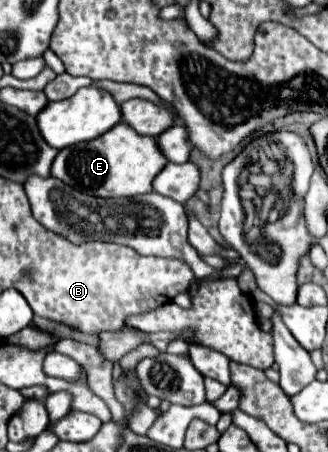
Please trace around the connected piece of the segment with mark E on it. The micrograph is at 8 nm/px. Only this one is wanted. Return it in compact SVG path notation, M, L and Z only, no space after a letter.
M118 122L110 132L106 132L106 136L100 136L98 140L60 150L52 164L52 176L90 196L120 198L152 192L152 180L164 166L166 158L160 154L156 138L140 136L128 124Z

